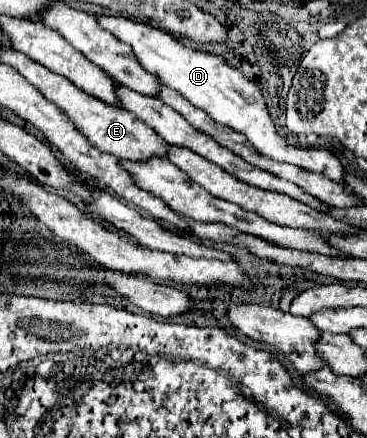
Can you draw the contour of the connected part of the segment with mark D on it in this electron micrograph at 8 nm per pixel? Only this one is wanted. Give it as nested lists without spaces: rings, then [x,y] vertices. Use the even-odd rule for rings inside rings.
[[[99,17],[97,21],[99,25],[103,25],[103,29],[111,31],[117,39],[121,39],[123,43],[135,49],[135,55],[139,57],[139,63],[143,65],[143,69],[151,69],[151,73],[159,73],[159,77],[163,77],[163,85],[183,93],[195,107],[211,115],[211,119],[249,137],[251,145],[259,149],[259,153],[263,153],[265,157],[273,161],[291,163],[301,169],[321,173],[333,181],[343,183],[343,167],[331,151],[297,149],[277,135],[273,119],[269,117],[269,109],[261,95],[261,89],[253,81],[249,81],[239,69],[231,67],[223,57],[197,51],[189,45],[183,45],[167,31],[129,21],[125,17]]]

